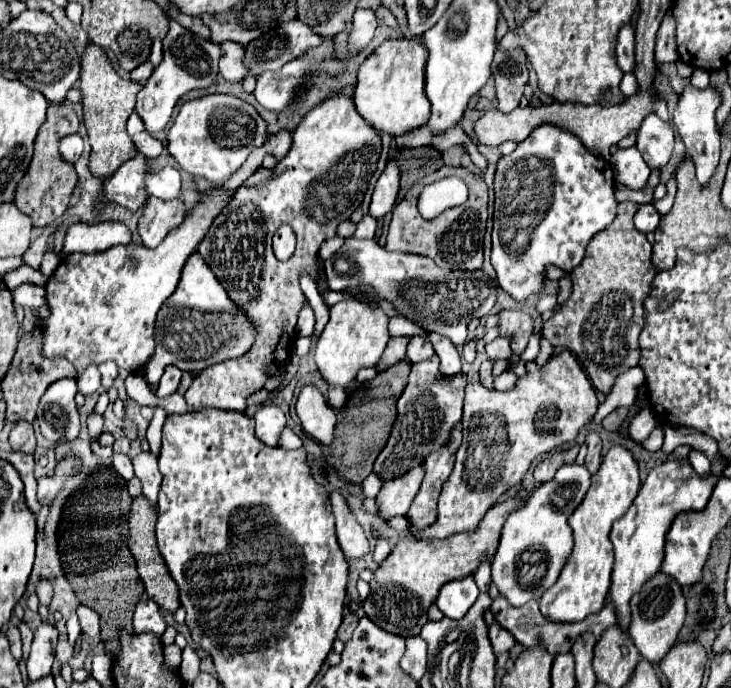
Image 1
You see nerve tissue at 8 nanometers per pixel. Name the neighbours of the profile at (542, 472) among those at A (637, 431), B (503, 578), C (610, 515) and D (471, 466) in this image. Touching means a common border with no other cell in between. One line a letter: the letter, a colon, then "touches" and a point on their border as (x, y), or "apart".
A: apart
B: touches (555, 473)
C: apart
D: touches (556, 450)

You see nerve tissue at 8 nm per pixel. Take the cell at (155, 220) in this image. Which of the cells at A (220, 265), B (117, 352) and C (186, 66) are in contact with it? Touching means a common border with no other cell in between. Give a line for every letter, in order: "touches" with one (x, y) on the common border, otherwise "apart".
A: apart
B: touches (166, 236)
C: apart

